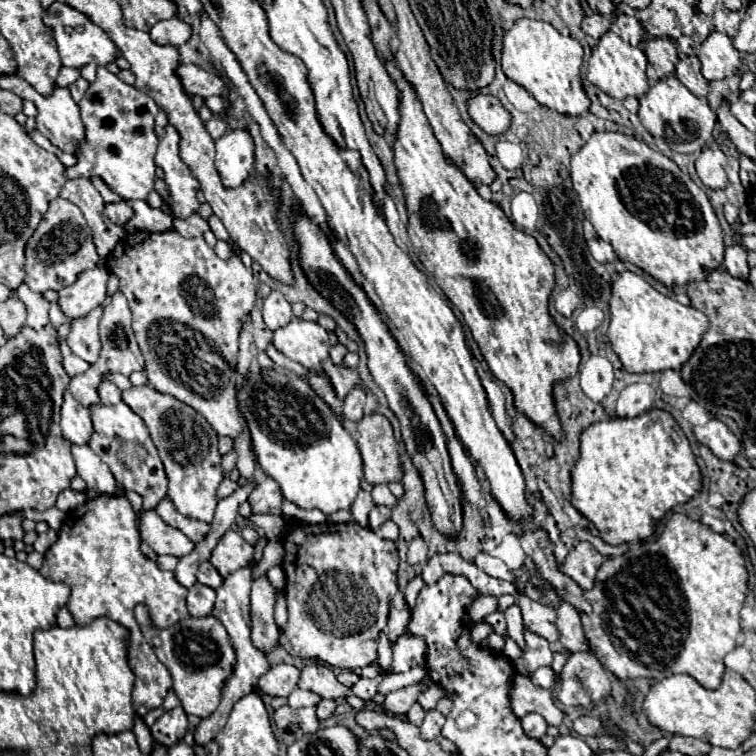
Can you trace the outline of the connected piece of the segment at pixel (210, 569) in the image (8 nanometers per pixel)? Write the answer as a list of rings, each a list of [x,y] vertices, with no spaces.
[[[203,561],[203,565],[199,565],[197,581],[211,589],[219,589],[219,585],[223,585],[223,577],[219,577],[219,573],[215,573],[215,567],[211,565],[211,561]]]

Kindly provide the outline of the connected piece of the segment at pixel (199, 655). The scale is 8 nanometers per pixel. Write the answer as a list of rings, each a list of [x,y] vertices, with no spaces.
[[[143,603],[135,605],[135,617],[137,623],[141,625],[143,637],[151,643],[159,661],[169,669],[173,679],[173,691],[177,693],[185,713],[197,715],[201,719],[209,717],[217,709],[223,683],[231,675],[235,665],[235,649],[221,621],[215,619],[213,615],[189,617],[169,629],[159,629],[153,625],[149,609]]]

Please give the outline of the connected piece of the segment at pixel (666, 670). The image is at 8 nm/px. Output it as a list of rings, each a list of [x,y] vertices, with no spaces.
[[[673,513],[659,539],[643,541],[619,557],[609,557],[597,571],[593,589],[583,591],[583,597],[593,607],[591,613],[581,613],[581,625],[589,643],[589,651],[621,681],[629,679],[665,679],[677,673],[687,673],[705,689],[717,689],[725,671],[723,659],[737,645],[739,611],[747,593],[747,569],[739,547],[713,533],[699,521]]]

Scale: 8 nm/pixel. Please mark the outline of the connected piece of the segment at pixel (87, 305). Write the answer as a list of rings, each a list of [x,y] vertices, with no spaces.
[[[101,267],[83,271],[77,281],[59,291],[59,307],[69,319],[79,319],[103,305],[107,297],[109,273]]]

